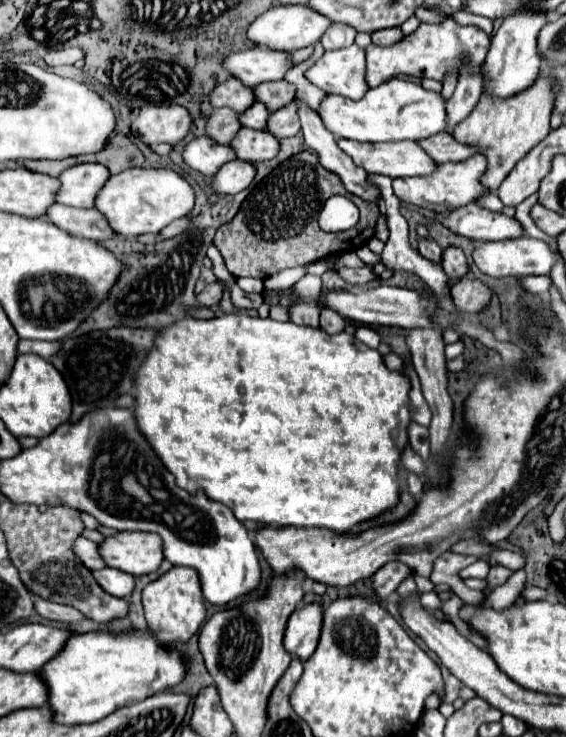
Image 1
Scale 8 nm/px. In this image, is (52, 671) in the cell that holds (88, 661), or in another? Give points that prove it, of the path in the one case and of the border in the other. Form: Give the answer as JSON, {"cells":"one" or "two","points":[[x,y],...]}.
{"cells":"one","points":[[88,671]]}

